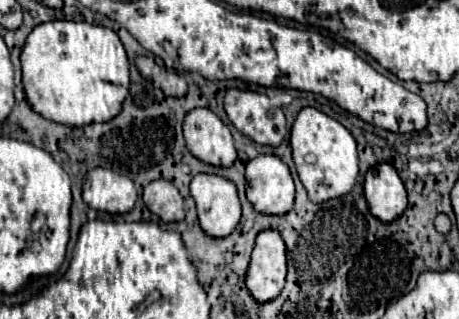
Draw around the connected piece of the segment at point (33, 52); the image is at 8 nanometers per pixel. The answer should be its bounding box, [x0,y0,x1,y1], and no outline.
[21,19,129,127]

